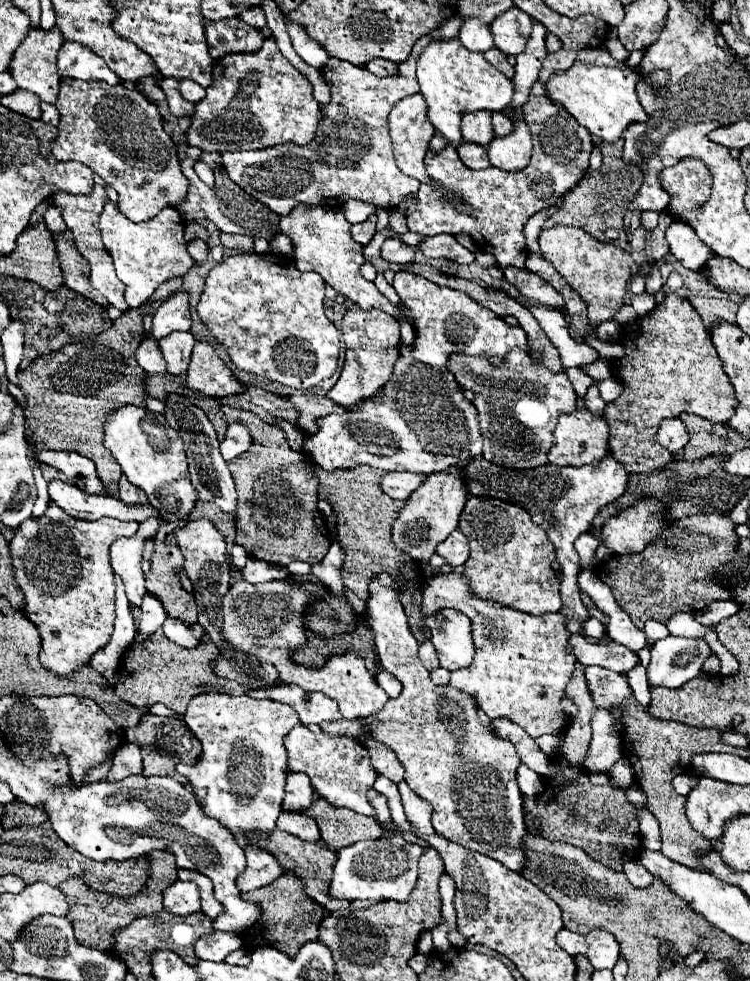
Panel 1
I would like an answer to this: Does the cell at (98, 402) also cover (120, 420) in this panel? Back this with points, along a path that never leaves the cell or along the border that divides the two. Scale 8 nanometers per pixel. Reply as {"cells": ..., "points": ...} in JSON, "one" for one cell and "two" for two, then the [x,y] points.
{"cells":"two","points":[[122,475],[121,466],[113,457],[111,451],[104,446],[104,424],[106,424],[108,416],[121,407],[134,405],[146,408]]}

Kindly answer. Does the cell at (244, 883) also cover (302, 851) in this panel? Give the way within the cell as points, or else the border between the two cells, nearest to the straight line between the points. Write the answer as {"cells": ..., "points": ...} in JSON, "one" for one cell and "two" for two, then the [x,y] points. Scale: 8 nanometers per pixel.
{"cells":"two","points":[[245,843],[256,847],[256,850],[267,851],[267,853],[274,855],[275,859],[279,860],[279,865],[284,869],[284,874]]}

